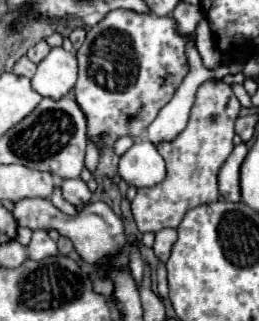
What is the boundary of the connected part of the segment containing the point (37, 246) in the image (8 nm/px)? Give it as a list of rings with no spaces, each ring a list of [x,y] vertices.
[[[33,231],[33,239],[27,249],[33,261],[41,261],[45,257],[57,255],[57,243],[47,235],[47,231]]]

